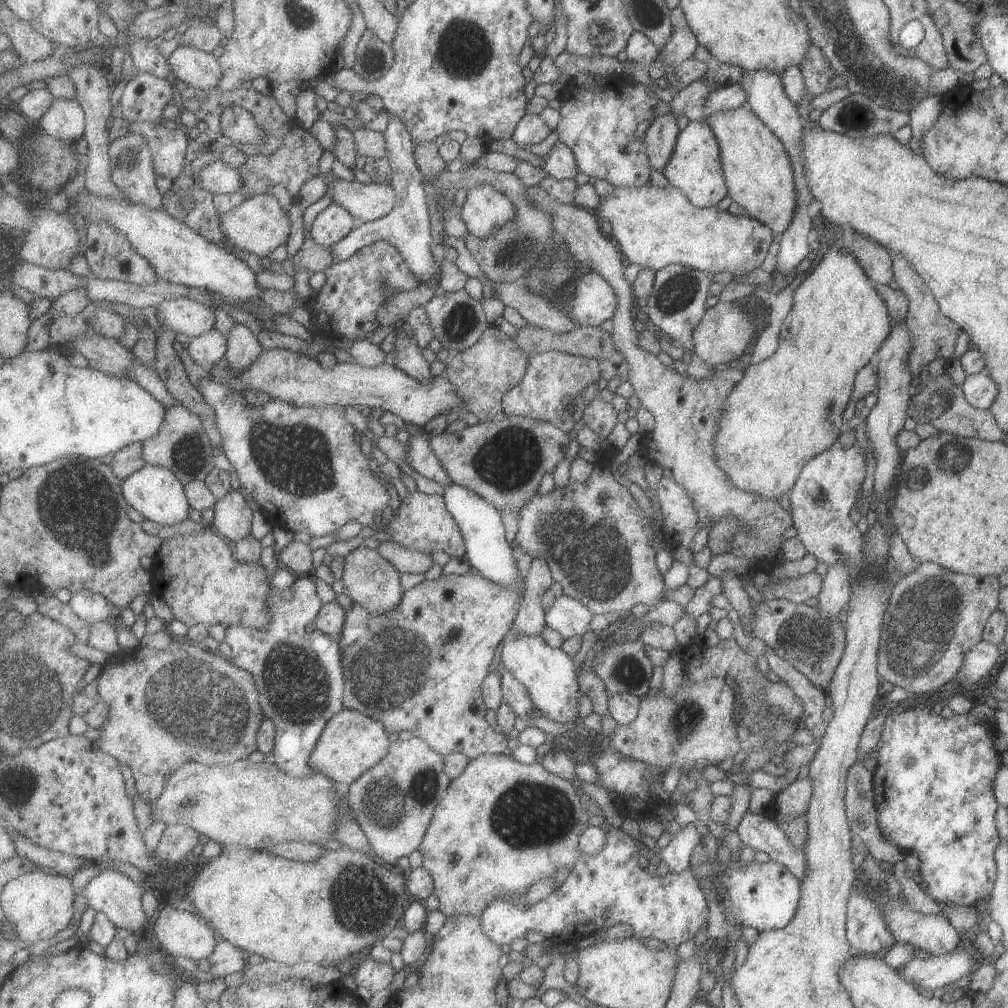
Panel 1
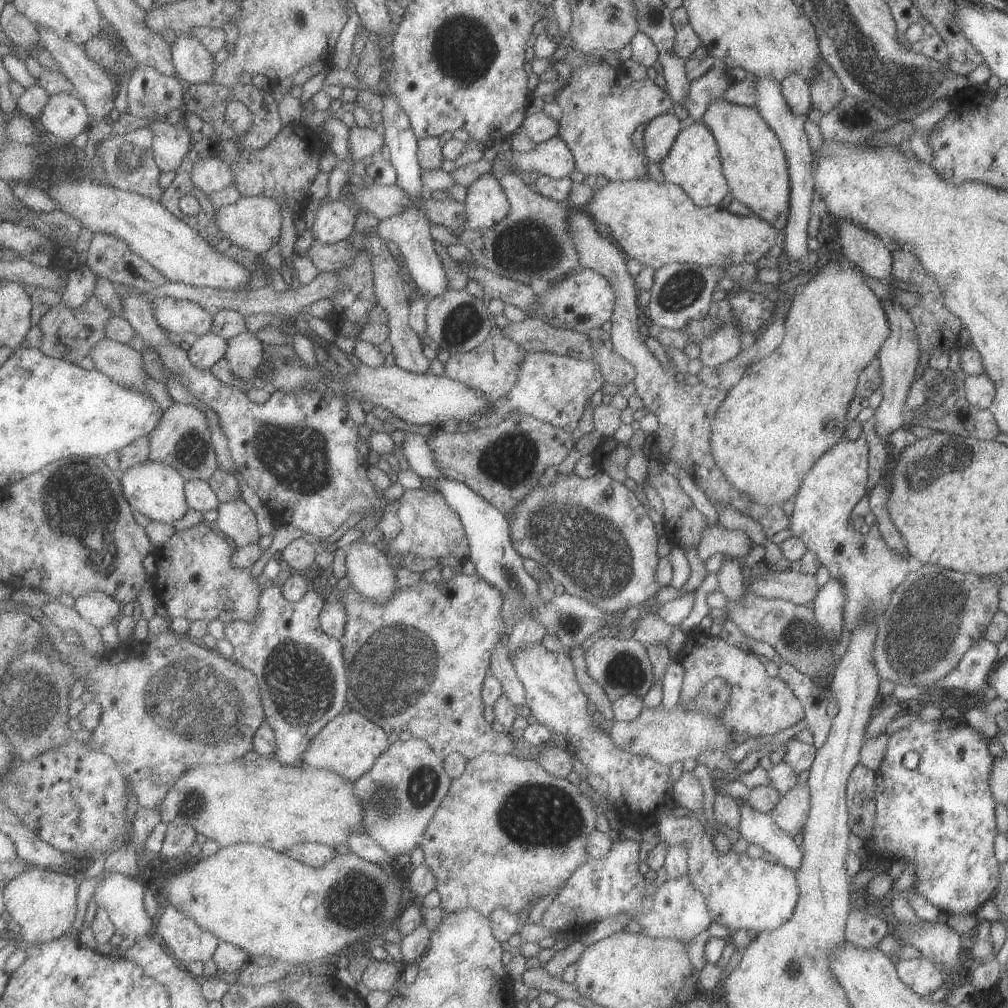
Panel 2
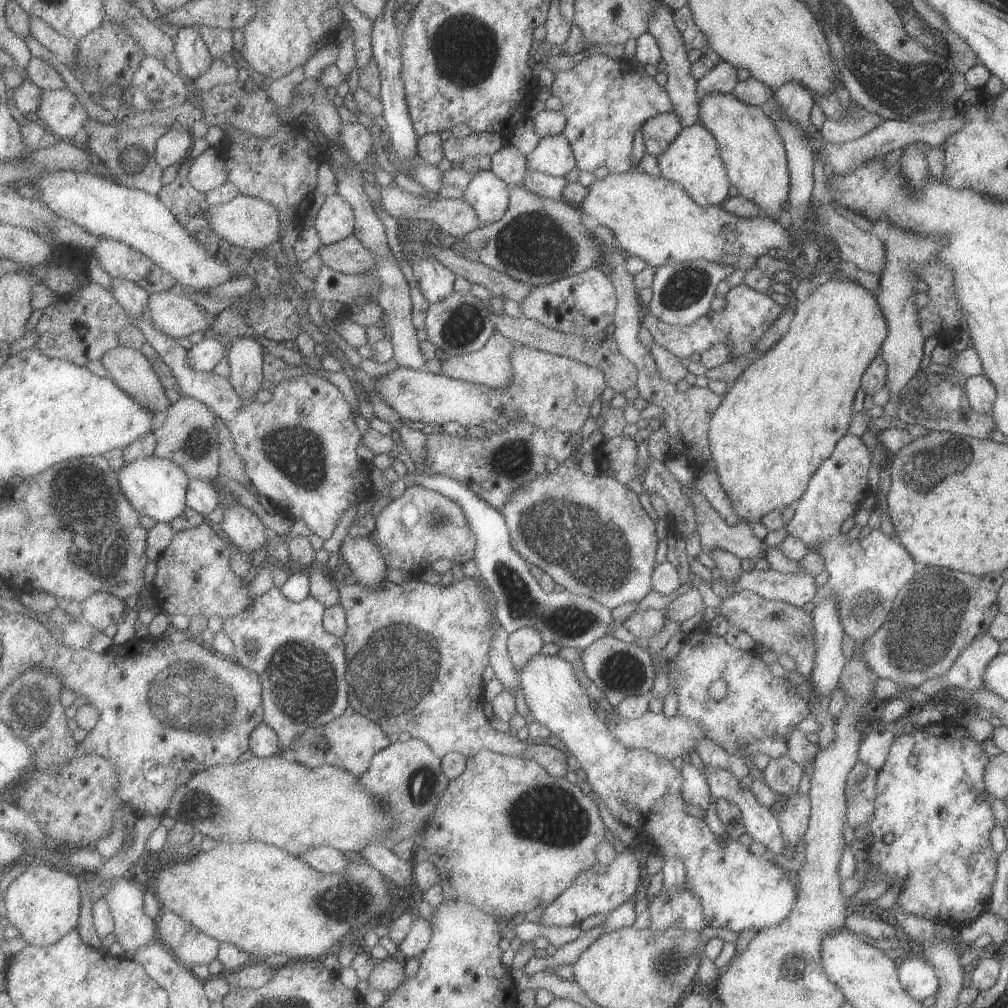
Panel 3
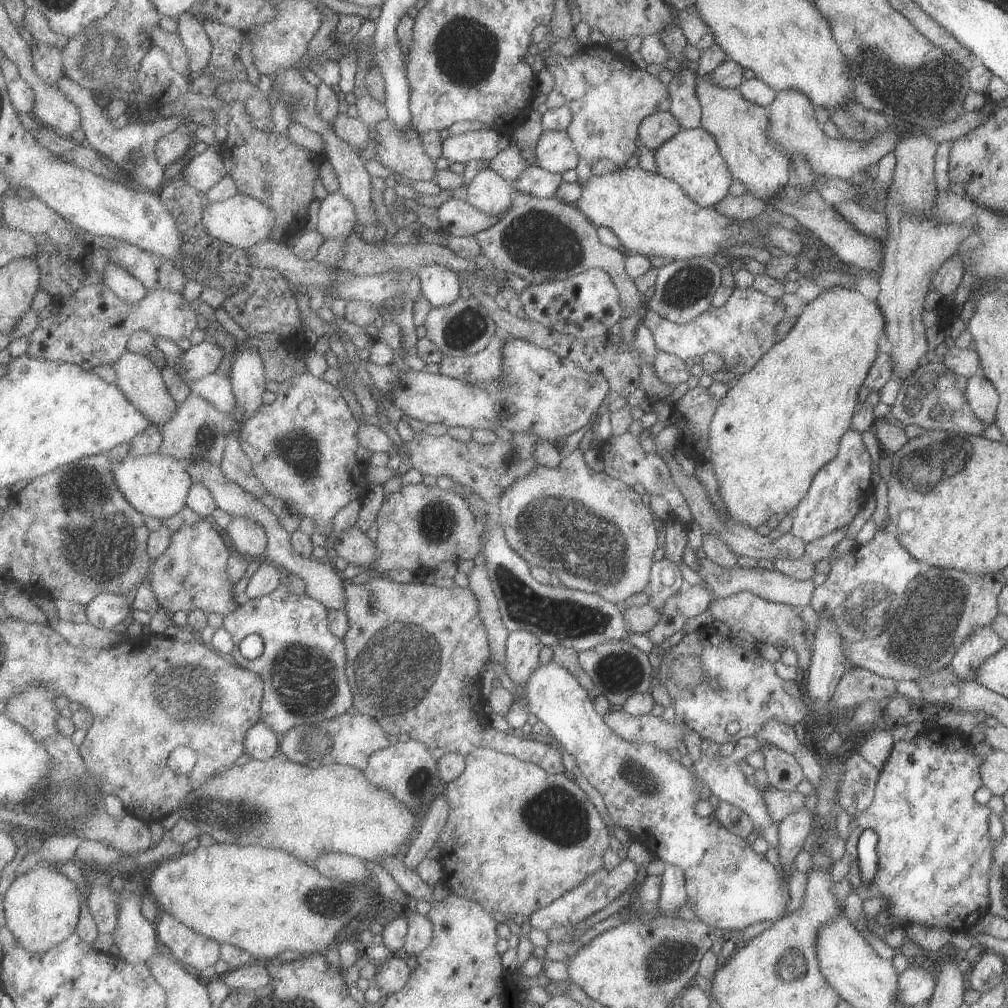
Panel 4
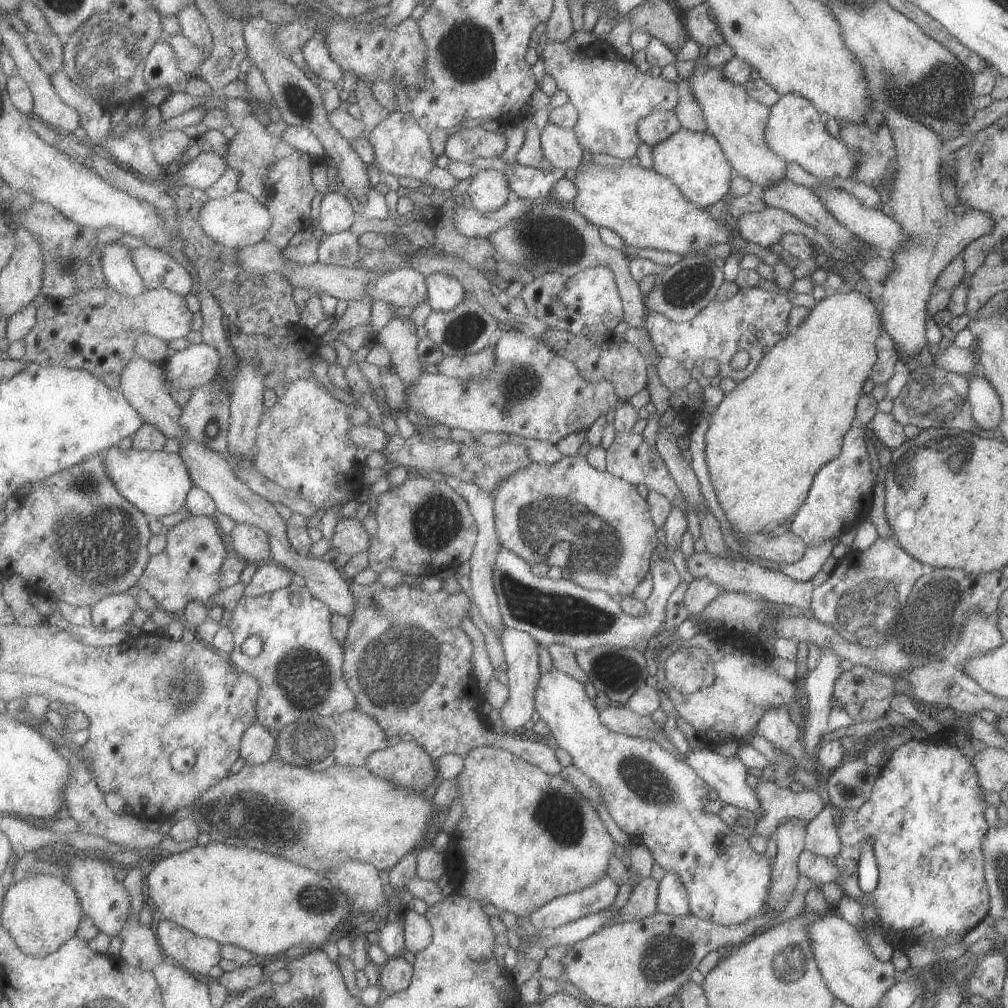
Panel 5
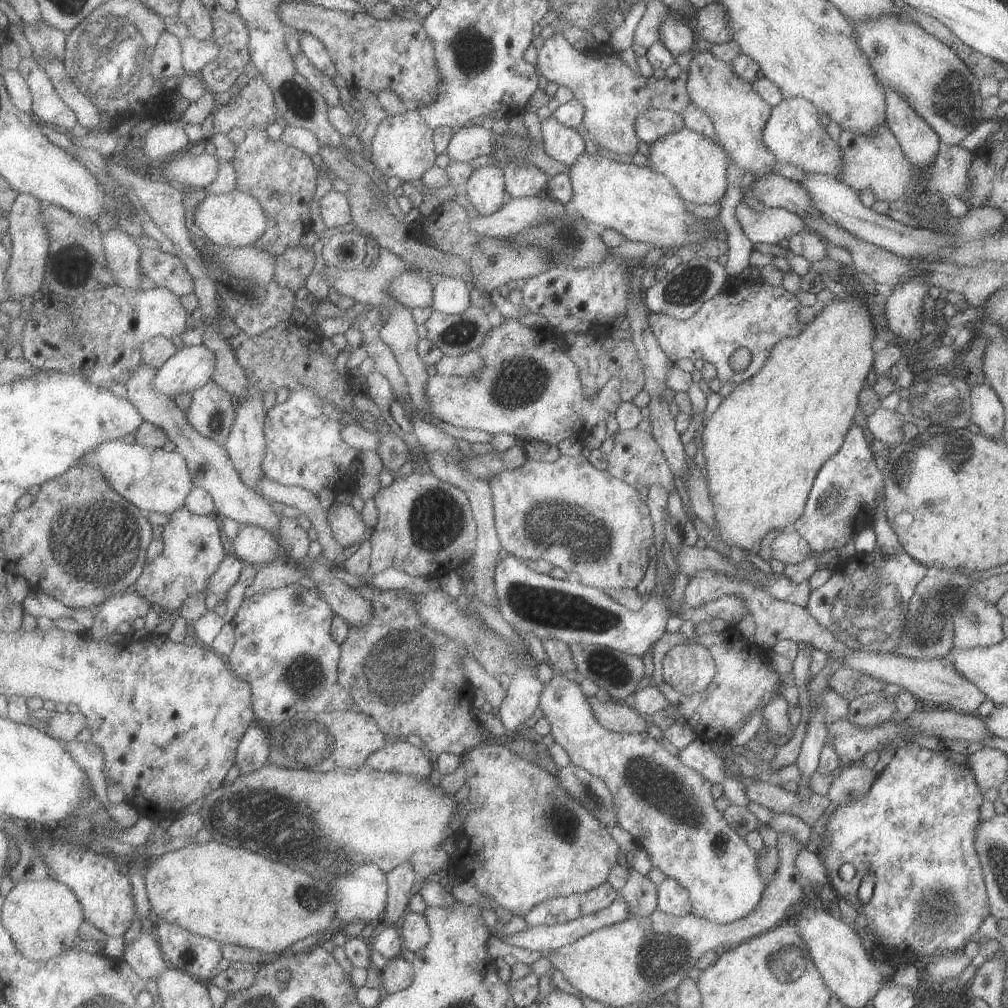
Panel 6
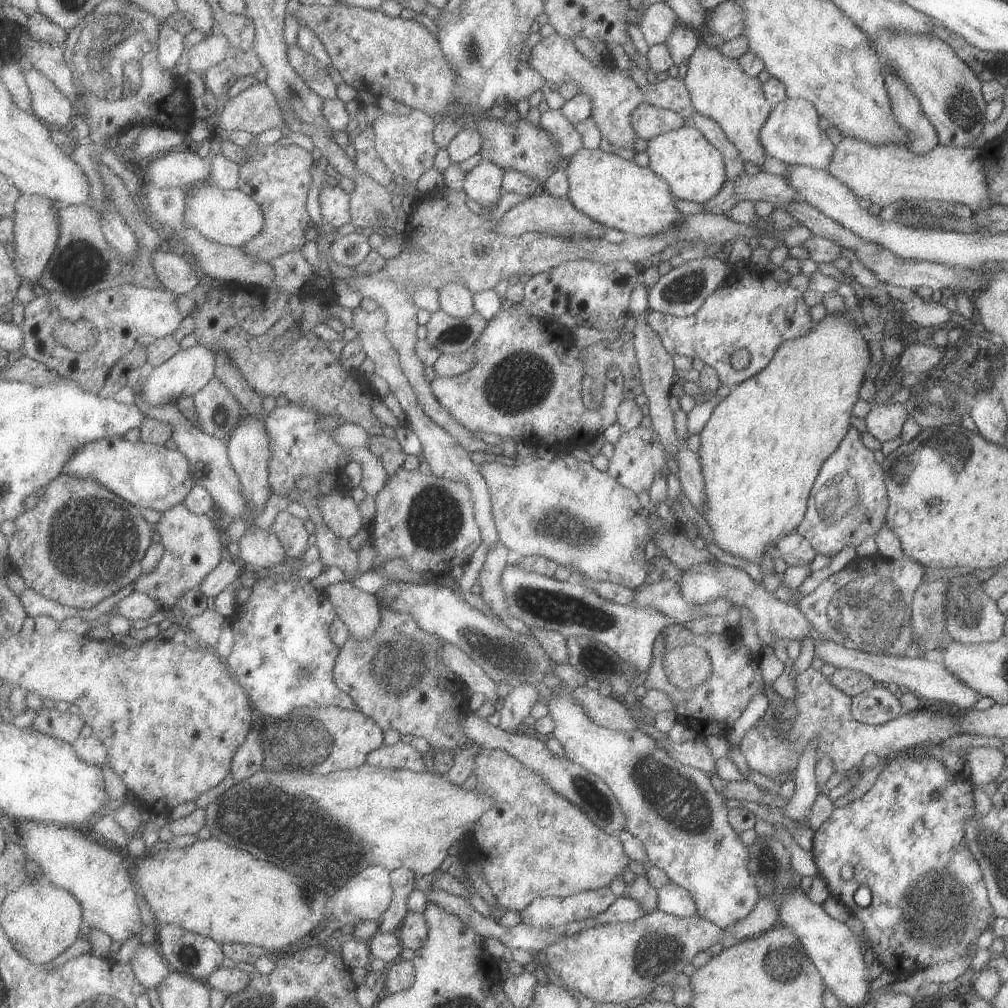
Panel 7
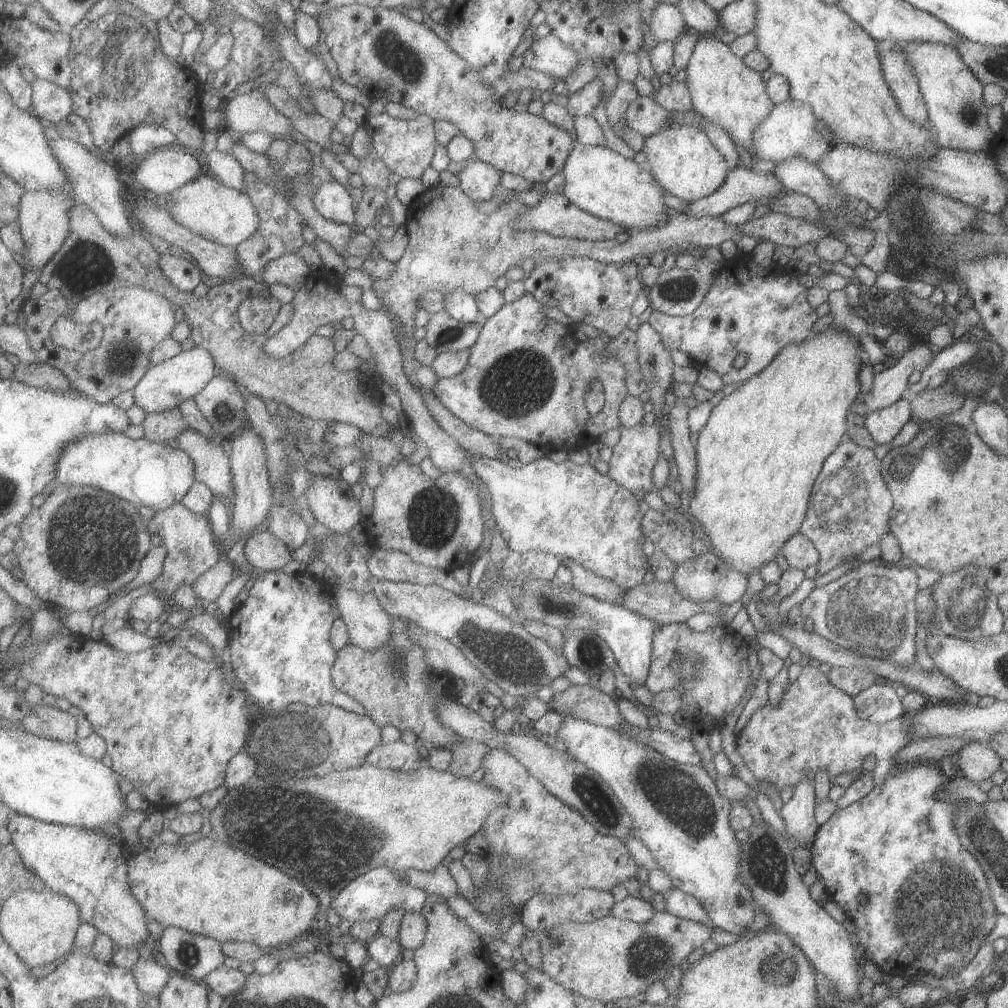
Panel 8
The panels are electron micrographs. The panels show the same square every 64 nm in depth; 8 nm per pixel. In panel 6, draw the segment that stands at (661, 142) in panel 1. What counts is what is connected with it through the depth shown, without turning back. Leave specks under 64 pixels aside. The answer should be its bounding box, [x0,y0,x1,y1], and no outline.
[634,109,683,145]

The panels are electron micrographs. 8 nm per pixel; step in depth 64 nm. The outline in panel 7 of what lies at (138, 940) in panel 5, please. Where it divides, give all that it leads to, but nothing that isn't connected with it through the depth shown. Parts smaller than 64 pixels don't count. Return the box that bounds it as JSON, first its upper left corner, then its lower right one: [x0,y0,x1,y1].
[130,943,173,990]

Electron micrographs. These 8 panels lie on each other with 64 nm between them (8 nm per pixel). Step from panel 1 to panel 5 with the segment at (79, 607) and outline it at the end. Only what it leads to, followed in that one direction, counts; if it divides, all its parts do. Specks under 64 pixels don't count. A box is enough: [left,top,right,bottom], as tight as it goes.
[92,593,139,632]

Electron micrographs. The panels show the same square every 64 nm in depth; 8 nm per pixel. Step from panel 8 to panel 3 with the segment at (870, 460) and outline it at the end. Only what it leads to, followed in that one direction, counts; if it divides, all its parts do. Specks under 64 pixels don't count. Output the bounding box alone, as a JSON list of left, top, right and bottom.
[785,435,918,642]

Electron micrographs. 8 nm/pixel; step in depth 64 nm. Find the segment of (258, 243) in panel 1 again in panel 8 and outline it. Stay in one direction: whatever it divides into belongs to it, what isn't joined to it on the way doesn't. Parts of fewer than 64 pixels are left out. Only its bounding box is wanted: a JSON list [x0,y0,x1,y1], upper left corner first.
[167,171,261,248]

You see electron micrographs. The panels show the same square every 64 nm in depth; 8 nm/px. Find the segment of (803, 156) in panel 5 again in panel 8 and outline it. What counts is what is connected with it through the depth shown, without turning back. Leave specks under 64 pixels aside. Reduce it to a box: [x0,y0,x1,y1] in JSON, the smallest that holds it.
[749,98,833,164]

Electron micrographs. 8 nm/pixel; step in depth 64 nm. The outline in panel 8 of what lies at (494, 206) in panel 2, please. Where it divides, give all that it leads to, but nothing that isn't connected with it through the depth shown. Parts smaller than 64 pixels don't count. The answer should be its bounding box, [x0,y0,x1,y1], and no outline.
[459,161,503,200]

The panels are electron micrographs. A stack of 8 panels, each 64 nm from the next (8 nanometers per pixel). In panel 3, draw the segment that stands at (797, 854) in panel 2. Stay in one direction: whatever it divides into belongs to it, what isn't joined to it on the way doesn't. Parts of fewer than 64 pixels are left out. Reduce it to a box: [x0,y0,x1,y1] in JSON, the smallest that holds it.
[702,764,793,858]

